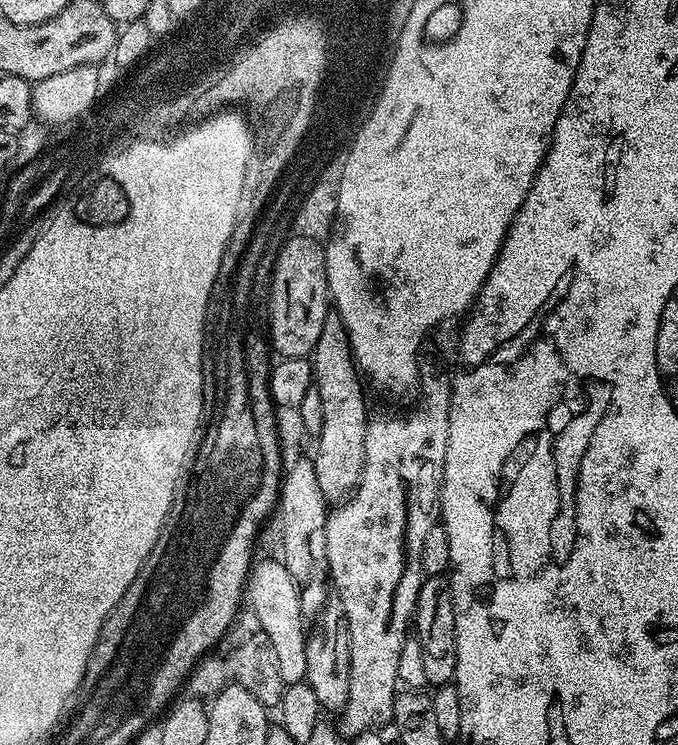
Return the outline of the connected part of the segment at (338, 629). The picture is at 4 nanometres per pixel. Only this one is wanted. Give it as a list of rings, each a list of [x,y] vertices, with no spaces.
[[[329,595],[325,606],[315,617],[310,631],[307,633],[306,674],[304,680],[314,690],[314,695],[325,713],[339,713],[346,706],[346,698],[350,694],[350,638],[348,623],[342,610],[342,602],[336,595]]]

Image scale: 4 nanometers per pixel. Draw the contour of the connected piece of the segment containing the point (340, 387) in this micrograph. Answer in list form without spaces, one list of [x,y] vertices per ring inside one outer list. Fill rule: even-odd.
[[[338,315],[327,317],[310,359],[314,382],[322,397],[322,426],[318,433],[320,445],[316,448],[316,456],[314,455],[318,484],[328,502],[343,502],[360,485],[366,458],[366,426],[370,411],[368,412],[368,404],[364,401],[366,384],[360,369],[356,367],[350,338]]]

